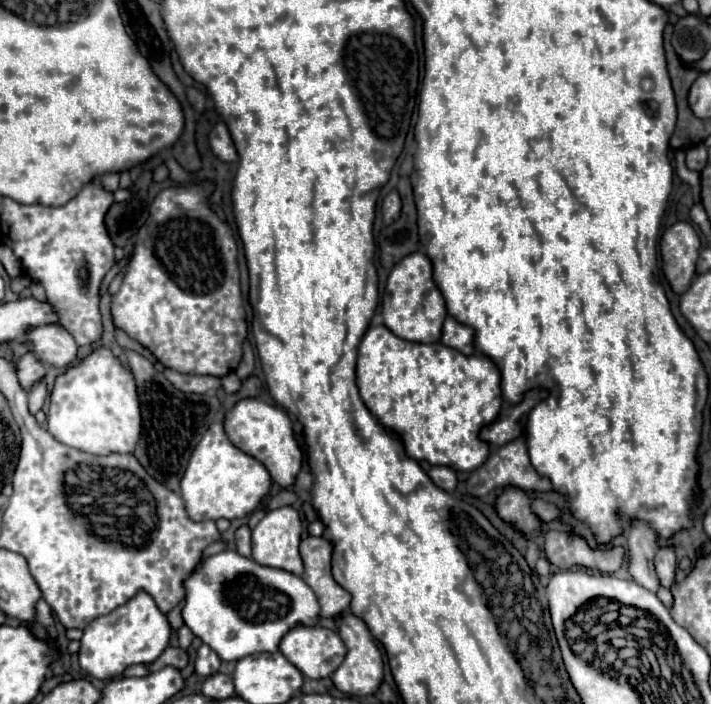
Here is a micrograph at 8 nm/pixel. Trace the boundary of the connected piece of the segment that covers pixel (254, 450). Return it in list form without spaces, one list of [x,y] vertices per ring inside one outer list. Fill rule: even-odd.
[[[243,398],[225,414],[225,434],[239,450],[257,458],[279,486],[287,488],[295,482],[303,454],[293,438],[289,416],[281,408],[265,404],[259,398]]]

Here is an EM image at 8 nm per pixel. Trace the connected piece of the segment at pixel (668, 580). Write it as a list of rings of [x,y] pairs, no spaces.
[[[661,548],[655,554],[655,568],[657,568],[657,576],[659,576],[661,584],[665,588],[671,588],[675,582],[675,568],[677,568],[673,548]]]

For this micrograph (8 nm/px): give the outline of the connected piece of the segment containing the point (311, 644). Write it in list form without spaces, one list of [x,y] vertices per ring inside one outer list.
[[[297,624],[295,628],[291,628],[279,642],[279,652],[295,666],[301,670],[303,676],[307,678],[327,678],[333,674],[333,670],[337,670],[337,666],[341,666],[343,658],[345,658],[345,644],[341,642],[339,634],[323,628],[323,626],[305,626],[305,624]]]

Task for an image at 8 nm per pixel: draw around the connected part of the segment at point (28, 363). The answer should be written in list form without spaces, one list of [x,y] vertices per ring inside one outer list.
[[[25,342],[25,344],[29,350],[15,362],[15,368],[17,368],[21,386],[25,386],[25,390],[31,390],[31,386],[45,376],[45,366],[39,364],[39,358],[31,350],[31,342]]]

